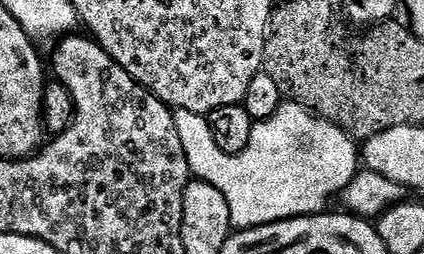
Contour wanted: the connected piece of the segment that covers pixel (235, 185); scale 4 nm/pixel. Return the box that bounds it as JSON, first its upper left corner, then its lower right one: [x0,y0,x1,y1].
[175,102,361,230]

